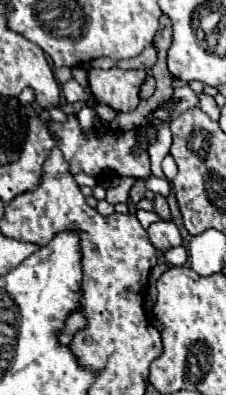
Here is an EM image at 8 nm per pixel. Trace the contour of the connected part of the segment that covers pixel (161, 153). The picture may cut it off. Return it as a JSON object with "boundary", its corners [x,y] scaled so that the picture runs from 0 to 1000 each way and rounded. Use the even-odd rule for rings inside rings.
{"boundary":[[[695,306],[695,322],[704,322],[695,342],[704,342],[704,352],[695,352],[686,367],[668,367],[668,372],[650,377],[659,403],[668,403],[668,438],[677,438],[686,448],[712,448],[712,453],[730,448],[721,433],[712,433],[712,408],[721,408],[721,397],[748,387],[748,372],[757,372],[757,332],[748,332],[739,316],[748,316],[739,306]]]}

